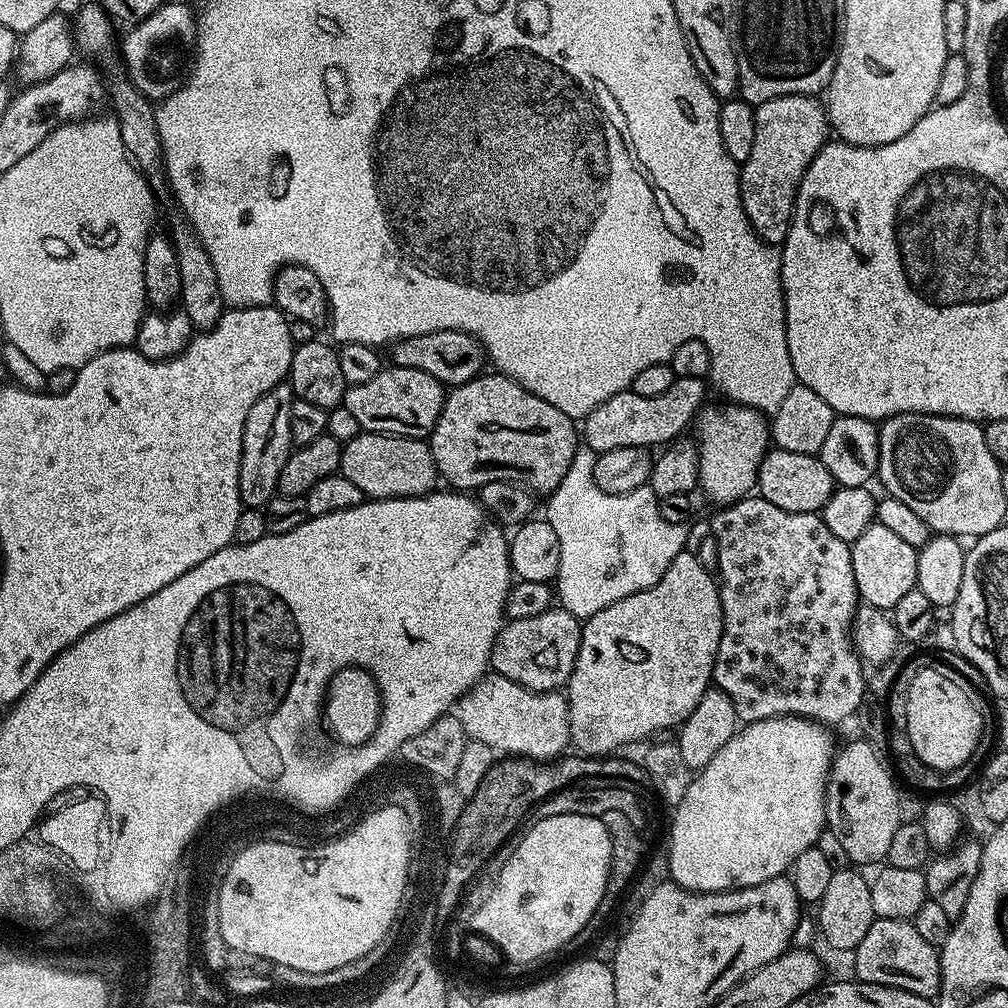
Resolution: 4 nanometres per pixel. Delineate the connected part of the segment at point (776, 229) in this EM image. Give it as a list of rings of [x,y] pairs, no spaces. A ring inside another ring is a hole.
[[[779,96],[755,105],[754,147],[750,158],[740,165],[740,205],[746,210],[746,218],[752,223],[756,235],[769,246],[783,245],[792,225],[792,211],[796,205],[796,191],[800,189],[802,178],[819,154],[820,149],[830,140],[830,125],[825,105],[811,96]]]

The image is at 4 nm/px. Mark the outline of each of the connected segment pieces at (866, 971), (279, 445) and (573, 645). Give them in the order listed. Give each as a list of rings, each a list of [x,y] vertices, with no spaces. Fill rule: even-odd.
[[[873,920],[866,938],[854,949],[856,972],[866,984],[881,984],[910,994],[935,997],[940,990],[940,954],[930,946],[906,920]]]
[[[281,382],[262,394],[262,398],[250,406],[250,414],[246,414],[238,474],[240,503],[244,508],[263,509],[277,495],[278,474],[282,474],[282,466],[286,466],[286,458],[294,447],[290,434],[290,406],[293,399],[291,383]]]
[[[551,606],[533,617],[509,619],[492,648],[495,675],[505,676],[531,692],[555,692],[567,685],[580,649],[582,624],[566,609]]]

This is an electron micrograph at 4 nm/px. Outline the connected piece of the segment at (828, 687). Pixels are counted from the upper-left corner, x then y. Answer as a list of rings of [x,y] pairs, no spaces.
[[[756,494],[721,507],[719,511],[720,513],[712,520],[712,532],[716,535],[717,569],[715,568],[715,571],[718,573],[724,625],[722,626],[722,638],[718,642],[718,654],[714,662],[712,679],[715,687],[726,693],[730,702],[734,704],[737,721],[753,724],[756,720],[765,720],[775,716],[802,716],[818,724],[833,726],[832,724],[842,723],[847,716],[855,717],[861,711],[866,693],[864,693],[865,665],[854,647],[854,621],[861,599],[854,582],[854,564],[850,545],[831,533],[830,528],[824,522],[823,515],[815,512],[778,510],[774,502],[766,502]]]

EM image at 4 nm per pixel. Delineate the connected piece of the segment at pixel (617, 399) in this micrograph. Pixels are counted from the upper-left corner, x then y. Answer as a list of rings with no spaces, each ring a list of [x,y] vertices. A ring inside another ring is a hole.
[[[677,378],[666,394],[658,394],[654,398],[642,398],[642,394],[634,394],[631,390],[614,394],[614,398],[606,398],[606,402],[584,417],[583,443],[596,454],[619,448],[648,450],[651,444],[671,445],[677,439],[675,436],[688,423],[689,427],[697,419],[700,409],[705,407],[704,386],[705,381],[698,378]]]

